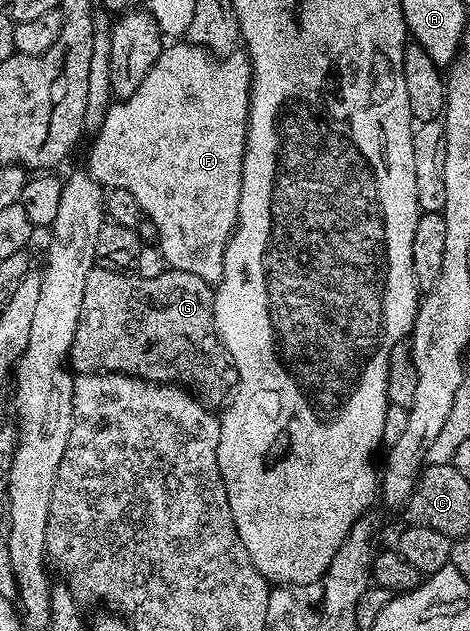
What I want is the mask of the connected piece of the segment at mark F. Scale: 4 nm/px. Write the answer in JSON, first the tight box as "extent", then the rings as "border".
{"extent":[84,40,250,284],"border":[[[174,40],[163,45],[156,64],[144,76],[144,84],[136,88],[132,96],[115,101],[106,109],[106,115],[93,135],[94,143],[90,146],[90,155],[84,163],[85,169],[103,188],[127,190],[136,196],[136,204],[145,217],[150,218],[159,228],[158,246],[169,269],[180,272],[192,272],[192,276],[200,276],[207,284],[217,284],[224,272],[224,252],[238,224],[238,209],[240,208],[240,192],[242,191],[242,169],[246,155],[246,133],[250,127],[250,59],[245,53],[235,52],[225,56],[215,56],[209,50],[194,45],[189,40]]]}

